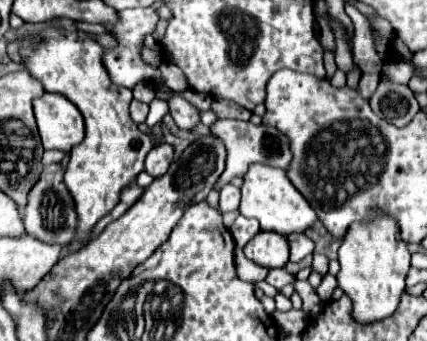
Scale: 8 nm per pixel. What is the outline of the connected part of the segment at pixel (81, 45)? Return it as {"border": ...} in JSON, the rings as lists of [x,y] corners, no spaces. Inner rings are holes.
{"border":[[[48,28],[42,34],[42,44],[32,50],[22,50],[28,72],[42,82],[46,92],[60,92],[76,104],[84,116],[86,136],[70,150],[70,162],[64,172],[64,184],[76,206],[76,234],[68,244],[68,252],[78,252],[88,244],[90,230],[120,202],[120,194],[144,170],[144,158],[153,148],[153,140],[164,142],[161,123],[150,128],[152,136],[138,130],[130,118],[128,106],[132,90],[112,84],[102,66],[102,46],[86,32],[66,32]]]}

